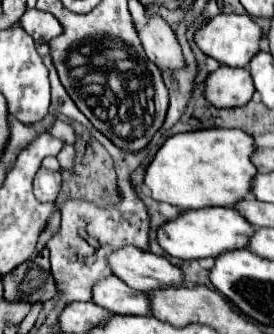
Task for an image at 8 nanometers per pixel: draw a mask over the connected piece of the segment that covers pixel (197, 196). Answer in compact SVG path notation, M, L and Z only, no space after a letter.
M206 128L170 136L156 152L144 174L144 186L158 202L168 202L182 210L206 206L234 206L250 194L250 180L256 174L250 156L256 144L252 136L234 128Z

